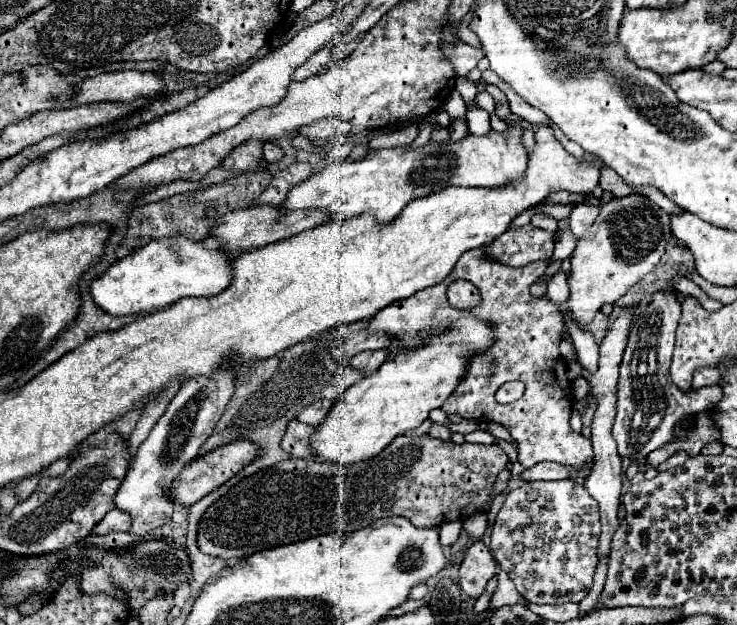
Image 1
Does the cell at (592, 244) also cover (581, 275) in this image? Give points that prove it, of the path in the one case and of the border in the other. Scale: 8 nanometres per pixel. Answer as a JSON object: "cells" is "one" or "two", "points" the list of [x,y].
{"cells":"one","points":[[595,260]]}

